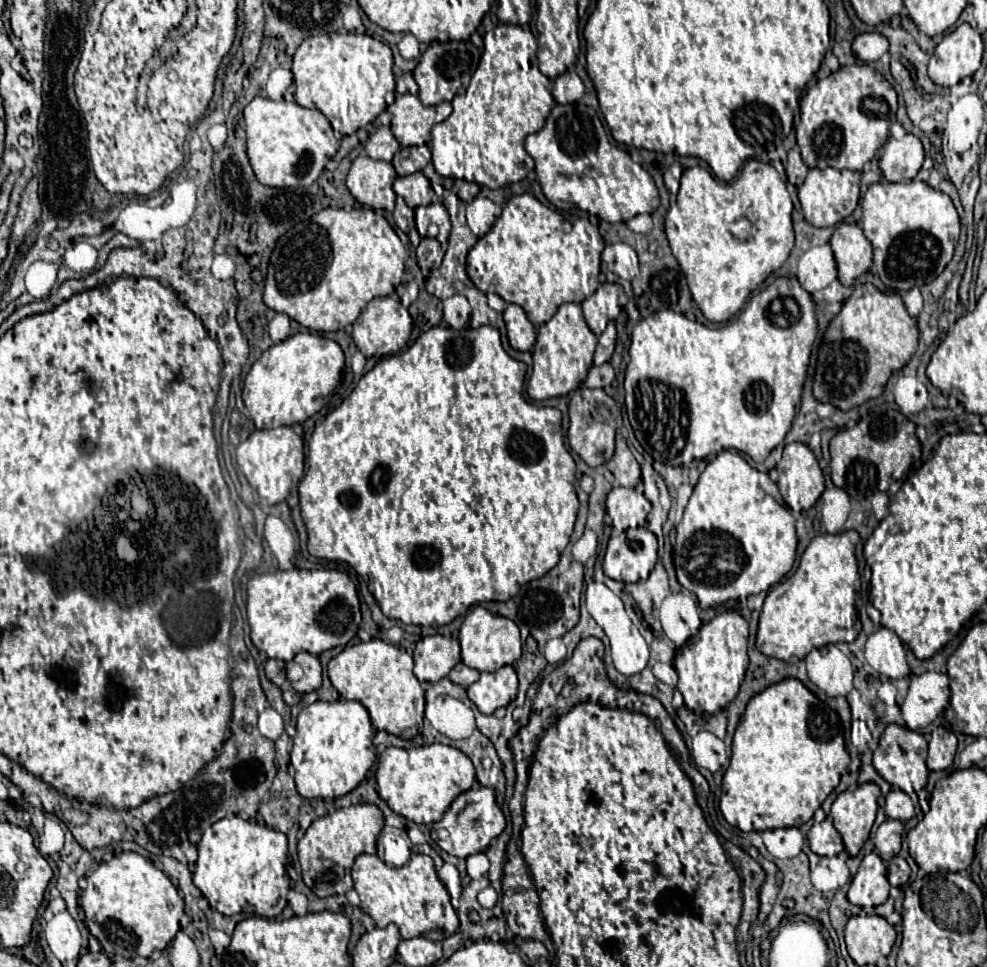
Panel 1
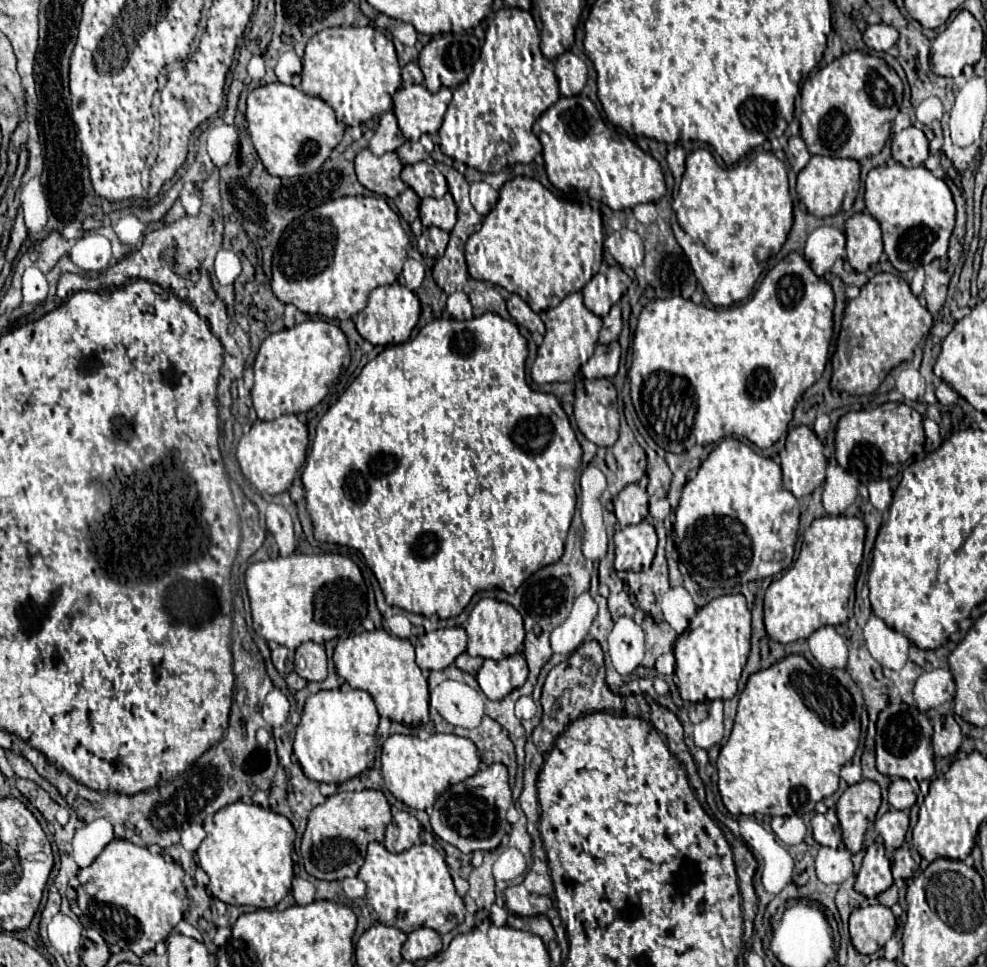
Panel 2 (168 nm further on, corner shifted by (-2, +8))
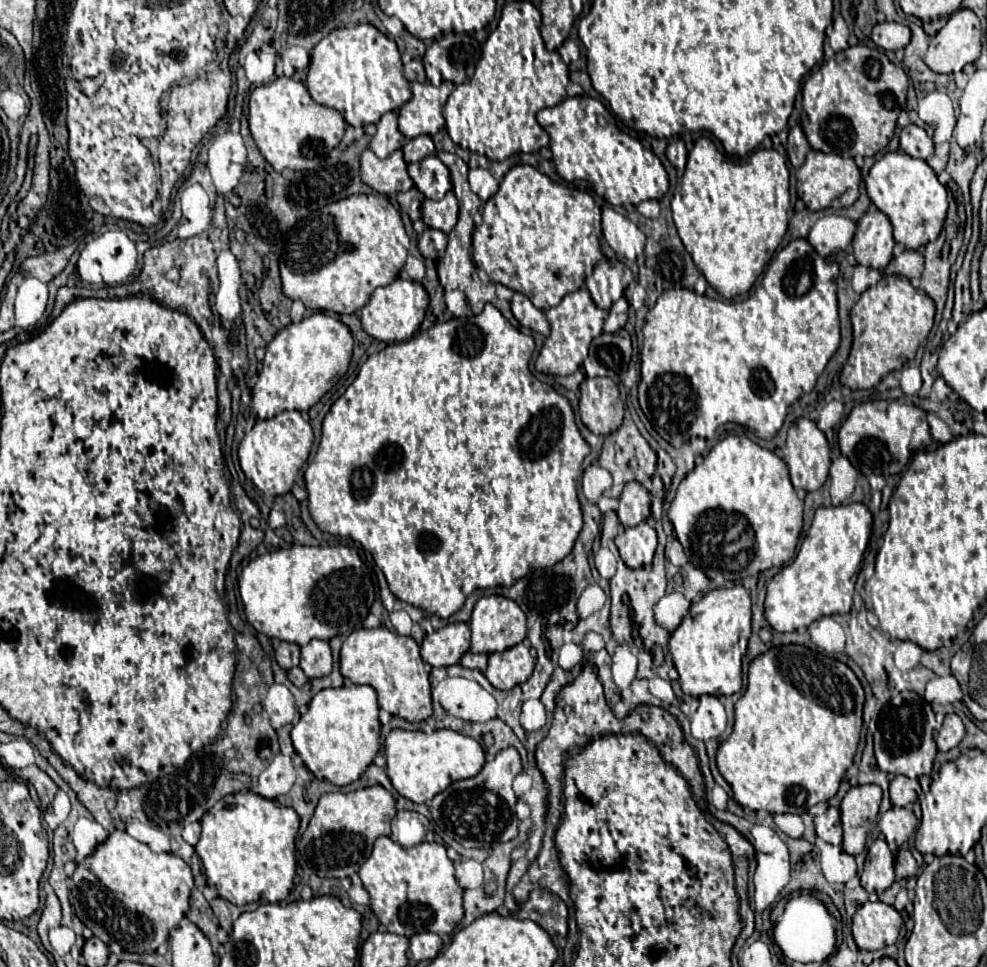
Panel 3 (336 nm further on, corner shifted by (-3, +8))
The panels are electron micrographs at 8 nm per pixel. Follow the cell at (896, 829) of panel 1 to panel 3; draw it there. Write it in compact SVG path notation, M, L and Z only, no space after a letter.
M893 806L891 810L887 810L881 820L879 820L879 830L885 834L887 844L891 848L891 852L895 854L903 842L909 840L909 836L915 832L917 828L917 818L909 808L897 808Z

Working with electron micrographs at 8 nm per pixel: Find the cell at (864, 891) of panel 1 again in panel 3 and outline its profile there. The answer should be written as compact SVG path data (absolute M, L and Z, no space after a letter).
M879 834L879 838L869 846L867 858L865 858L865 868L861 874L861 886L867 892L881 894L895 882L895 872L893 872L893 854L885 842L885 836Z

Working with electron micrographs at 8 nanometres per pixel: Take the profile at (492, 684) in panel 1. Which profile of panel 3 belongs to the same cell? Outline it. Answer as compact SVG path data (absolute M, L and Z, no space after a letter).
M517 644L505 652L495 652L489 656L489 666L485 678L499 690L511 690L513 686L525 682L535 666L535 658L525 644Z

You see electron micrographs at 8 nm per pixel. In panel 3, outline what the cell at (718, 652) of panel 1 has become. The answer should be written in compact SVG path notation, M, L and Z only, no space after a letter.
M743 586L717 588L695 600L669 638L681 690L689 696L731 696L742 688L742 658L751 628L751 596Z

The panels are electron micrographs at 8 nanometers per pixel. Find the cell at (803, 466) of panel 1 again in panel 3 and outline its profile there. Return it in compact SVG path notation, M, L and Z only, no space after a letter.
M799 418L791 424L789 432L787 432L787 444L781 450L781 458L789 468L789 476L791 482L795 486L795 490L805 490L805 492L815 492L823 486L823 482L827 480L829 474L829 466L831 466L831 458L829 458L829 444L825 434L817 428L817 424L809 418Z

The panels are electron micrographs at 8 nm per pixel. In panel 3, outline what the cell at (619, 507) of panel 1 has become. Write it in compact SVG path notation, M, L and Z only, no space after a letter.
M629 482L619 498L619 520L627 526L637 526L639 522L647 520L651 514L650 493L637 482Z

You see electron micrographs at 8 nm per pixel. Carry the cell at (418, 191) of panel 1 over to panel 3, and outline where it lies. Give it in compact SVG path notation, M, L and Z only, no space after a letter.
M435 154L417 164L409 164L409 176L415 188L425 194L425 199L441 200L451 190L449 169Z

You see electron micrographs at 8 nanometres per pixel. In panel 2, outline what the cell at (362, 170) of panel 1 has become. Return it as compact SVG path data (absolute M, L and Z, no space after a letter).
M368 148L356 156L356 174L358 182L386 198L396 198L406 190L406 184L400 178L402 162L396 152L386 152L384 156L374 156Z

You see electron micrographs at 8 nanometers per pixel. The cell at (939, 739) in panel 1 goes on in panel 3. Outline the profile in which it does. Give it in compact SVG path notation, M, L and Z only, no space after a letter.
M947 714L943 720L943 726L937 734L937 748L941 752L949 752L963 740L963 736L965 736L965 726L963 726L961 718L957 714Z

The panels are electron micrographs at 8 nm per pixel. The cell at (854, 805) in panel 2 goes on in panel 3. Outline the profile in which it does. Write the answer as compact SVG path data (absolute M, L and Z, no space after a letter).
M865 784L851 788L841 802L843 824L843 850L857 856L865 848L867 832L877 822L881 804L881 788L877 784Z

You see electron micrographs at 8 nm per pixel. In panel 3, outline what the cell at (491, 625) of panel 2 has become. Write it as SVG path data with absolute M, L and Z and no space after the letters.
M485 596L485 598L477 600L469 628L471 628L471 652L475 652L475 654L505 652L505 650L521 644L527 634L527 622L525 622L523 610L505 596Z

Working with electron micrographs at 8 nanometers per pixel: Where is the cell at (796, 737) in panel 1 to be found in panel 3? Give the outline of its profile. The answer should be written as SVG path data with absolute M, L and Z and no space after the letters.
M789 644L757 656L749 666L747 690L735 702L733 732L717 750L717 768L731 786L733 800L753 812L805 814L811 806L833 798L843 774L853 764L861 732L863 700L863 686L851 668L821 652Z

